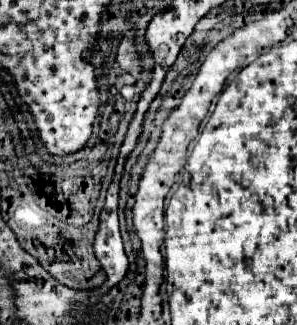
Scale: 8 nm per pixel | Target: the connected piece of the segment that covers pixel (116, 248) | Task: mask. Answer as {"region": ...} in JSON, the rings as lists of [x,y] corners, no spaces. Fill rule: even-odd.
{"region":[[[116,169],[116,175],[108,188],[104,208],[100,212],[100,228],[94,238],[94,254],[96,258],[100,258],[106,272],[106,282],[98,290],[98,296],[116,286],[128,270],[128,258],[124,254],[118,218],[119,183],[122,174],[118,170]]]}

